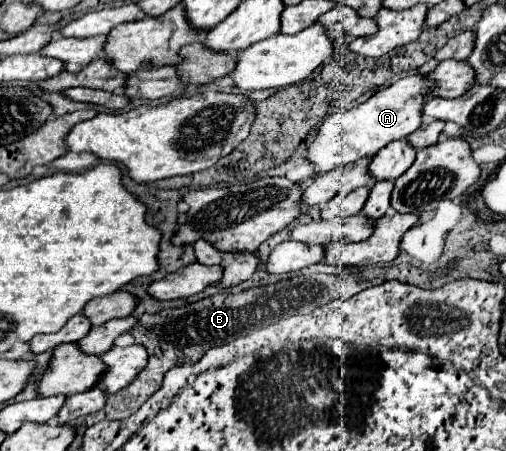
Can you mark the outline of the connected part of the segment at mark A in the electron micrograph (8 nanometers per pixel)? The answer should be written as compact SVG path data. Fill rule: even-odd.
M411 74L375 92L367 102L327 116L305 154L305 158L313 164L315 176L343 168L361 158L373 158L389 142L403 140L415 132L421 124L421 108L427 98L427 86L429 82L421 74Z

